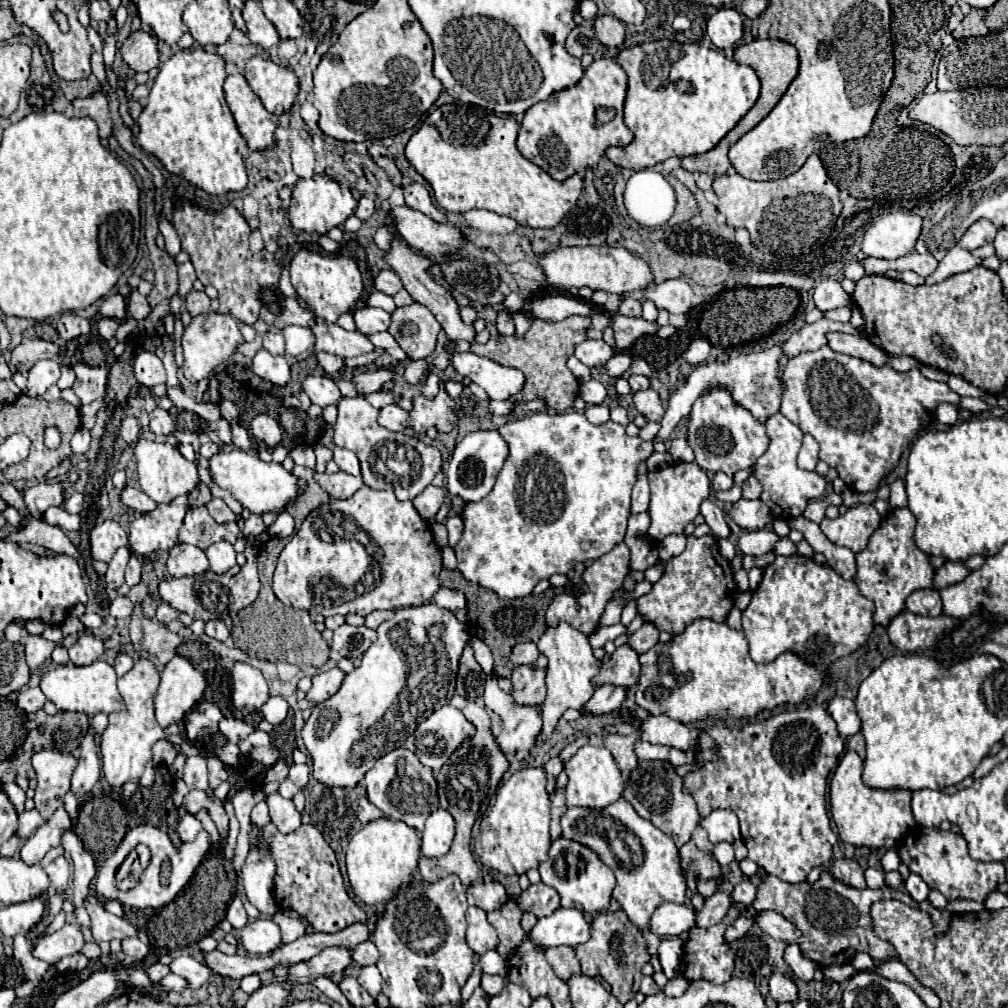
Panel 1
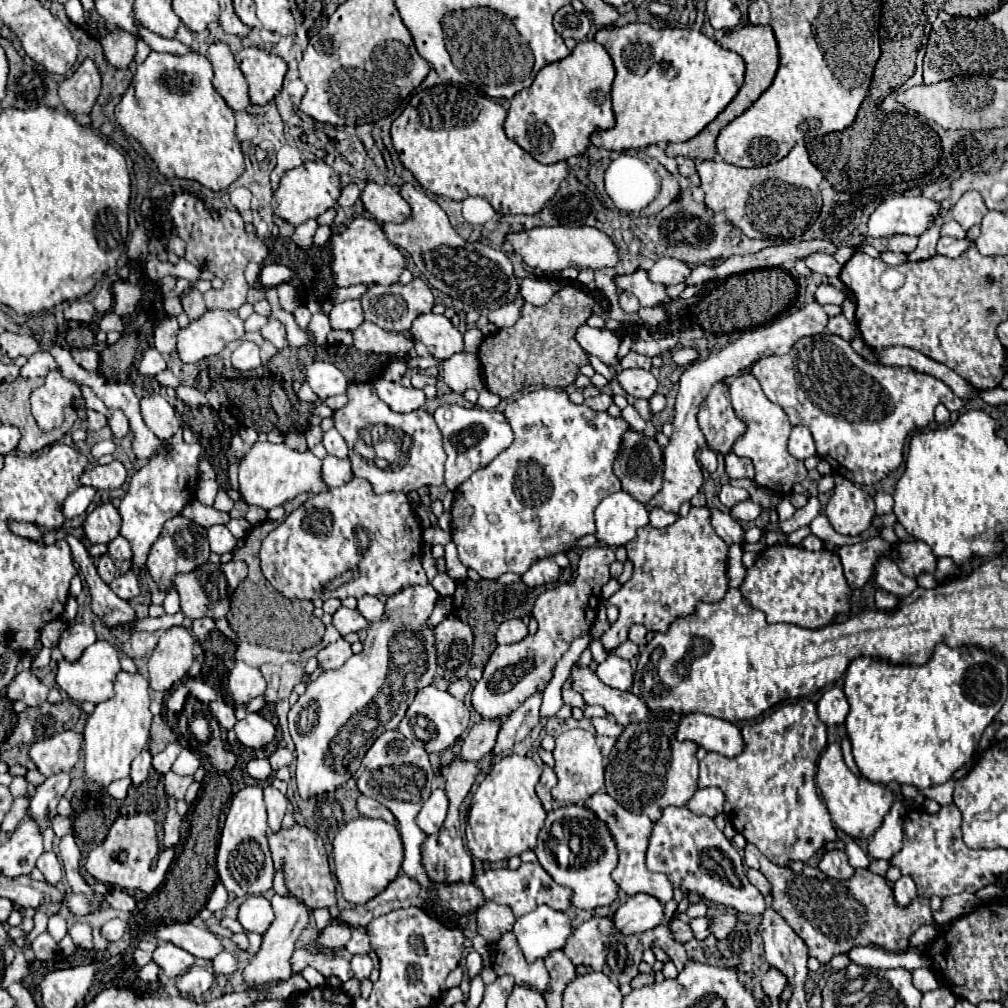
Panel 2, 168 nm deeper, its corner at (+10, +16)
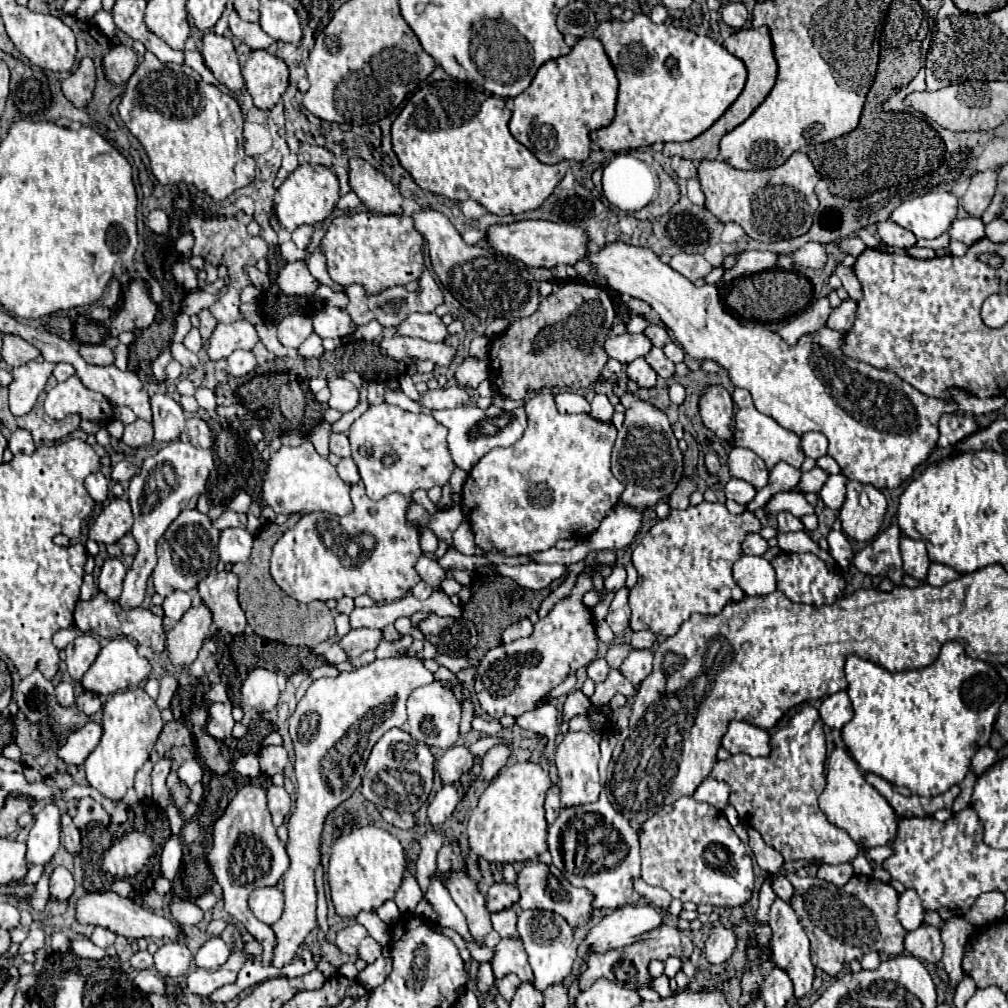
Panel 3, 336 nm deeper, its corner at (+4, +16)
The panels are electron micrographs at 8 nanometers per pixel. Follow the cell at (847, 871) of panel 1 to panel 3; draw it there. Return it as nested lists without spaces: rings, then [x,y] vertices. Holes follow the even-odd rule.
[[[845,862],[845,864],[821,864],[817,876],[831,882],[831,884],[841,886],[841,884],[847,884],[849,878],[853,876],[853,866],[849,862]]]

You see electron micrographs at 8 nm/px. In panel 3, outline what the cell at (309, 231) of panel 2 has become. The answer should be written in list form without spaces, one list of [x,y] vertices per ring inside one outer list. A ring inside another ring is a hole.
[[[305,224],[305,226],[299,226],[295,232],[293,232],[293,242],[297,244],[299,250],[307,250],[307,246],[311,244],[311,238],[313,238],[313,232],[315,228]]]

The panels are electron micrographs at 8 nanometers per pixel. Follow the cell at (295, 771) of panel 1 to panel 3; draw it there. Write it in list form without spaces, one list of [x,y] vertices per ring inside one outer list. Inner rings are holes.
[[[265,746],[259,752],[259,762],[261,762],[261,772],[273,776],[283,772],[285,764],[289,762],[289,754],[283,746]]]

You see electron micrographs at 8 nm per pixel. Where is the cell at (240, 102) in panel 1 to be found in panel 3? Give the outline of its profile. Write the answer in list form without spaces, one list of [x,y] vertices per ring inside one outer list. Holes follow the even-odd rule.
[[[213,32],[203,36],[203,60],[207,68],[215,74],[215,78],[225,84],[231,92],[241,92],[245,88],[245,80],[241,74],[241,66],[229,38],[217,36]]]

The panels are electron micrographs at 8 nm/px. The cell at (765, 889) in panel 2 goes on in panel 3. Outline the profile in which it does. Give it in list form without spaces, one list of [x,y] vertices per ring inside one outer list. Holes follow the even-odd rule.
[[[771,874],[771,876],[767,876],[769,878],[769,882],[771,882],[771,888],[773,888],[773,892],[781,898],[781,900],[789,900],[791,896],[793,896],[793,886],[791,886],[791,882],[789,880],[785,880],[785,876],[777,876],[777,874]]]

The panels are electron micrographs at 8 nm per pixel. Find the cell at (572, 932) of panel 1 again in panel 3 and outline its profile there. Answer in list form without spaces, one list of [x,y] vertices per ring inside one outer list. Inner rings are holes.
[[[521,910],[519,912],[519,922],[517,922],[519,936],[523,940],[525,952],[529,956],[529,964],[535,974],[533,986],[537,990],[545,990],[547,986],[561,982],[569,976],[571,964],[577,952],[577,942],[573,938],[573,928],[567,924],[567,920],[555,912],[547,910]]]

